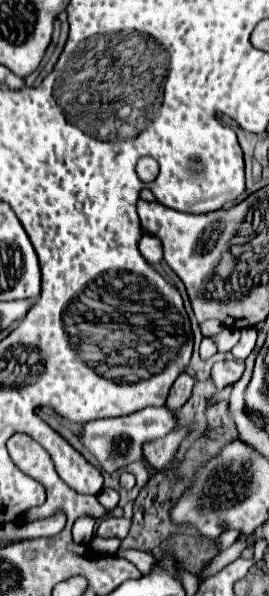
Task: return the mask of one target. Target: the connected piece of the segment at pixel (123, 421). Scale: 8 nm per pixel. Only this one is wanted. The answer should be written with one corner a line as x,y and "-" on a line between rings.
166,406
144,408
136,414
128,414
122,418
104,418
104,420
88,422
84,428
82,442
98,458
100,466
106,472
114,472
126,464
138,462
142,458
142,442
162,438
168,432
172,432
176,426
178,426
178,414
174,410
170,410

